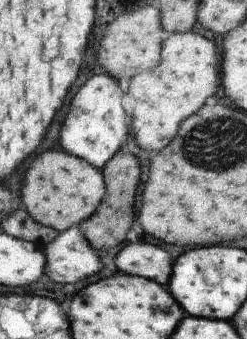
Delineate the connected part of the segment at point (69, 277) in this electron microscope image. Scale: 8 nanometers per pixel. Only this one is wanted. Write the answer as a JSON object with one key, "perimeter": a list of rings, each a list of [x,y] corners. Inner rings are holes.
{"perimeter":[[[79,224],[69,227],[43,249],[47,257],[45,276],[67,285],[103,271],[103,259],[85,238]]]}

